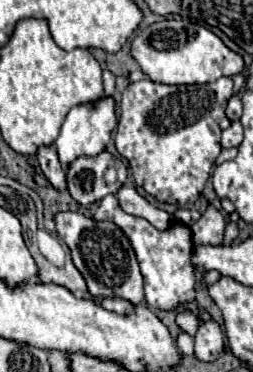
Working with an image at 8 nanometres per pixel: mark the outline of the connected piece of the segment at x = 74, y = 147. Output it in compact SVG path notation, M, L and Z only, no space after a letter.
M101 98L95 104L81 104L81 106L73 108L67 114L67 118L61 126L61 132L55 140L55 150L57 150L59 162L63 166L69 166L79 156L97 156L99 152L105 150L107 142L111 140L111 132L115 126L117 126L117 118L115 118L113 98Z

